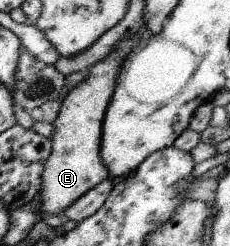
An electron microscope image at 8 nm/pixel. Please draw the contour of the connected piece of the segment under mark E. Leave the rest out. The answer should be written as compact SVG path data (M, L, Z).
M136 36L120 42L105 60L89 69L87 79L71 92L64 92L60 115L53 123L55 133L51 136L52 153L45 163L42 189L38 195L42 217L63 214L67 206L72 205L101 181L111 177L100 157L103 117L114 93L121 63L141 39L142 37Z

